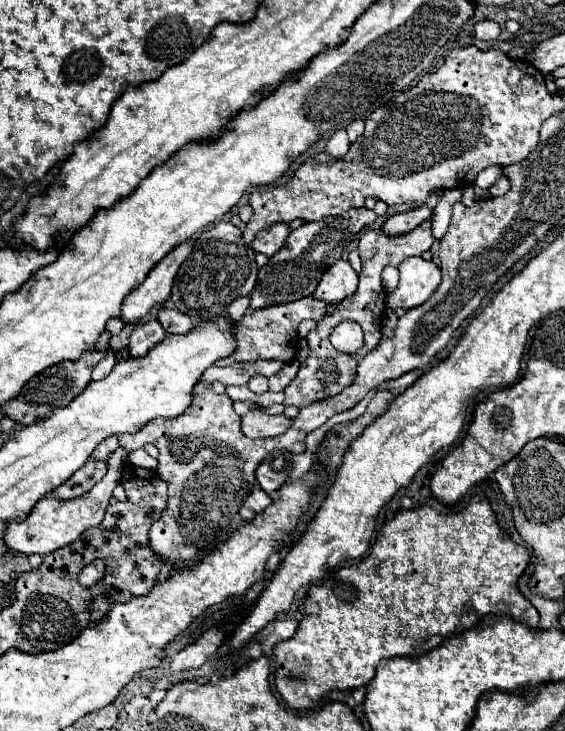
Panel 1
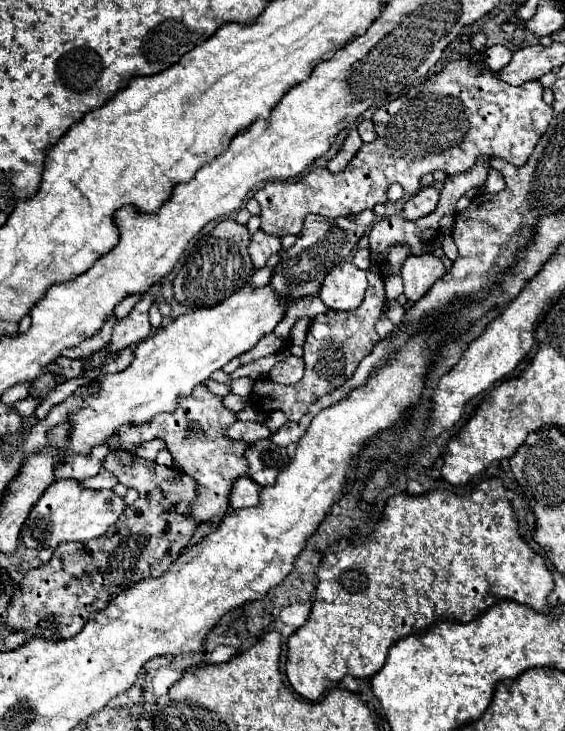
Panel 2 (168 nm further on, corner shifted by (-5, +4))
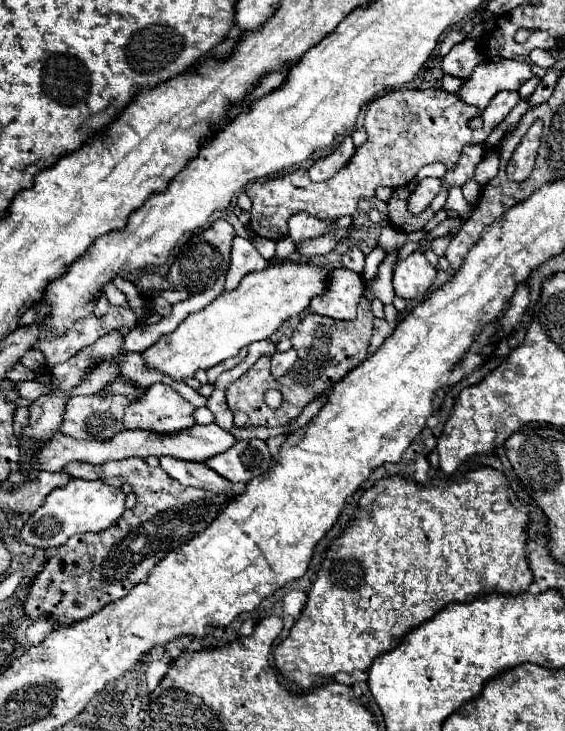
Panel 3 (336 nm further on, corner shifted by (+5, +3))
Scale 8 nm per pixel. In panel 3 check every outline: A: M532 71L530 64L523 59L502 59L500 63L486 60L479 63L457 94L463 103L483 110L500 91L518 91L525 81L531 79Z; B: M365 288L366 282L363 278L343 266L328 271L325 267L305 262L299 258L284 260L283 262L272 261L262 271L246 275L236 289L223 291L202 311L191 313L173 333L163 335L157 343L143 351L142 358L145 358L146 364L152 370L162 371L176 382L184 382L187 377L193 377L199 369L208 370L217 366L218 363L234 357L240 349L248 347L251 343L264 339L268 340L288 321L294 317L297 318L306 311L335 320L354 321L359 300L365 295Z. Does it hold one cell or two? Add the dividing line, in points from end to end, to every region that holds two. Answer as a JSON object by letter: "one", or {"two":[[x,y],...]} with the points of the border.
{"A":"one","B":{"two":[[330,271],[327,288],[310,301],[309,310]]}}

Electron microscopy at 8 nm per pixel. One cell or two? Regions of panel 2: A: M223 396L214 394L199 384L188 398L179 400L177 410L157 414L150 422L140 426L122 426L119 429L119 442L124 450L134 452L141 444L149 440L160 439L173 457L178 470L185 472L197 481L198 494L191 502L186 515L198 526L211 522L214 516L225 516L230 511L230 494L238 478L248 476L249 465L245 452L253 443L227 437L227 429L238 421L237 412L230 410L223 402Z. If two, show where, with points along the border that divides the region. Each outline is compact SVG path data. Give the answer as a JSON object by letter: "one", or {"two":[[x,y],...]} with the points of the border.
{"A":"one"}

